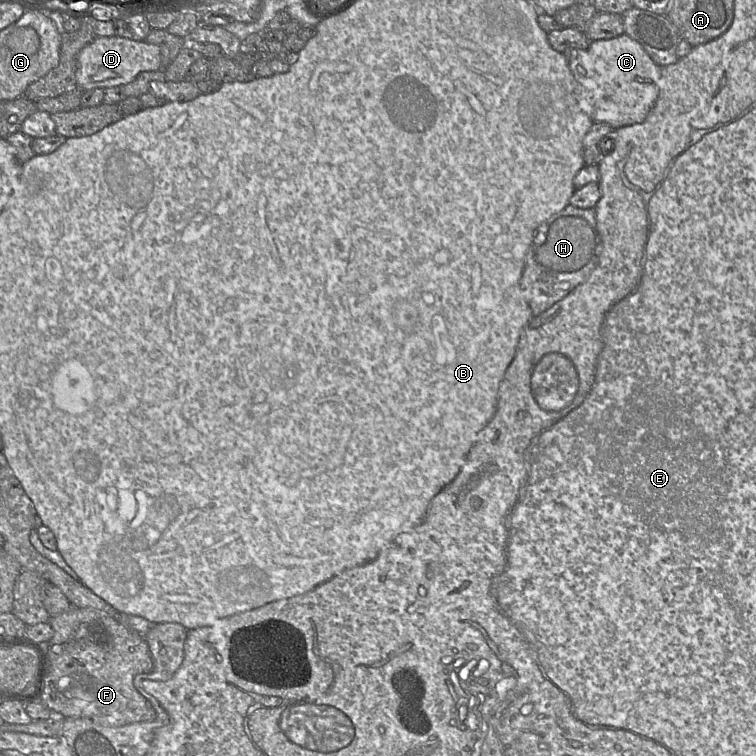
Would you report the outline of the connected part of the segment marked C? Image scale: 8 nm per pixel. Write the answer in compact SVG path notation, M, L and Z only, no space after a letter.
M627 34L595 40L585 49L563 53L576 84L577 101L593 122L610 125L613 129L643 122L655 104L660 91L661 66L657 65L642 45Z

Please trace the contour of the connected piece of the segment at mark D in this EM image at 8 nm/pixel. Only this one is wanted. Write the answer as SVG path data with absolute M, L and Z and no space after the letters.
M120 36L95 37L77 56L76 85L82 90L122 86L134 80L139 73L162 69L157 45Z

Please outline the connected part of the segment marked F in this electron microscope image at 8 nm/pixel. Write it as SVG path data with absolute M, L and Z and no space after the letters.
M75 606L51 616L49 624L54 635L47 643L50 668L40 700L54 715L89 718L104 726L156 718L153 706L133 683L136 675L150 672L154 666L144 635L103 611Z

